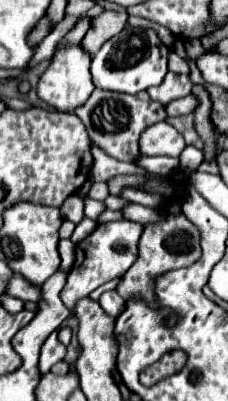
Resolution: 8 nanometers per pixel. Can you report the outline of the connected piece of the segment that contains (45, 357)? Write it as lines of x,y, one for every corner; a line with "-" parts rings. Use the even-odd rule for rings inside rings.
55,329
47,341
43,343
43,349
41,349
41,359
39,359
39,369
41,373
47,373
55,363
63,361
63,357
67,355
67,347
63,343
59,343
57,339
59,335
59,329

